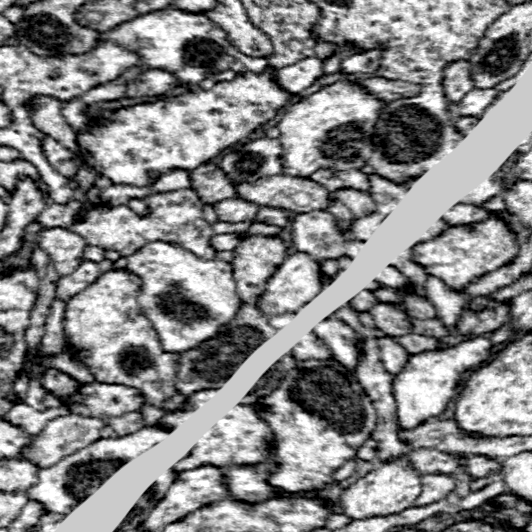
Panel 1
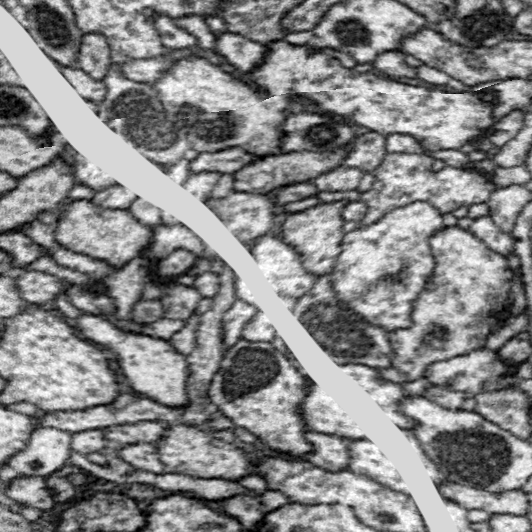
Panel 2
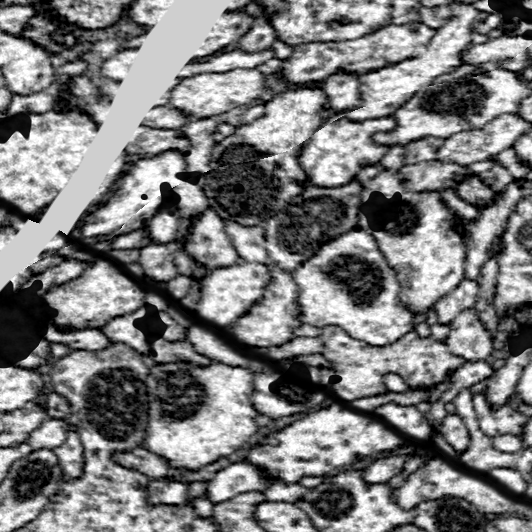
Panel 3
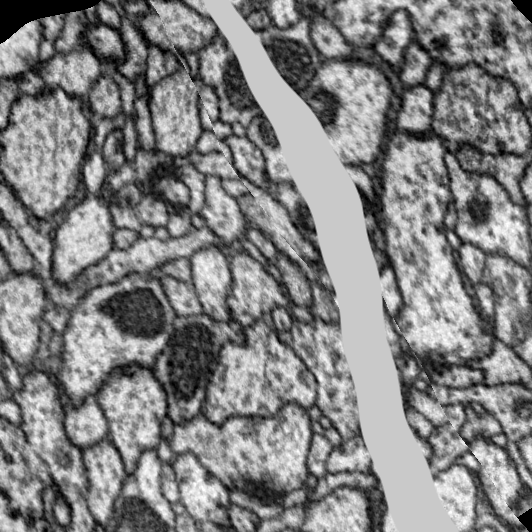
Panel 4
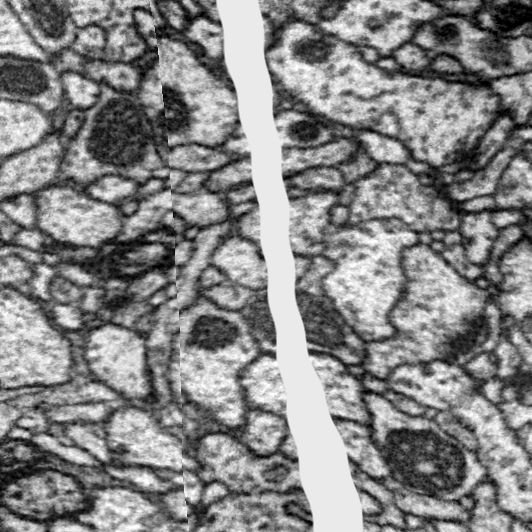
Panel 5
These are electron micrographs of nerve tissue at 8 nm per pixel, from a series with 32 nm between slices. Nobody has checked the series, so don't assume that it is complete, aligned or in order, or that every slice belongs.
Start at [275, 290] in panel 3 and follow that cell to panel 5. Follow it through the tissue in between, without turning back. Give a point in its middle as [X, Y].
[301, 219]

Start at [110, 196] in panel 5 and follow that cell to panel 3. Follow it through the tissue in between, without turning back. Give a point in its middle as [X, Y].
[91, 339]

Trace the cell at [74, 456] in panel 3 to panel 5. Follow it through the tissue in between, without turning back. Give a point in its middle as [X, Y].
[92, 41]

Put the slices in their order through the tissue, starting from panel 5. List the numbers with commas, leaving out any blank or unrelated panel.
5, 4, 2, 1, 3

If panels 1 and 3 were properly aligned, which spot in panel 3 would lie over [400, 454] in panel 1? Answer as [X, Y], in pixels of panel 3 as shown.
[189, 126]

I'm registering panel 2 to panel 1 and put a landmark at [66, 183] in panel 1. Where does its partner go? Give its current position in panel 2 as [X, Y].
[503, 150]

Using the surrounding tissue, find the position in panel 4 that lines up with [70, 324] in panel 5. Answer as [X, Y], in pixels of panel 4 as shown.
[89, 179]

